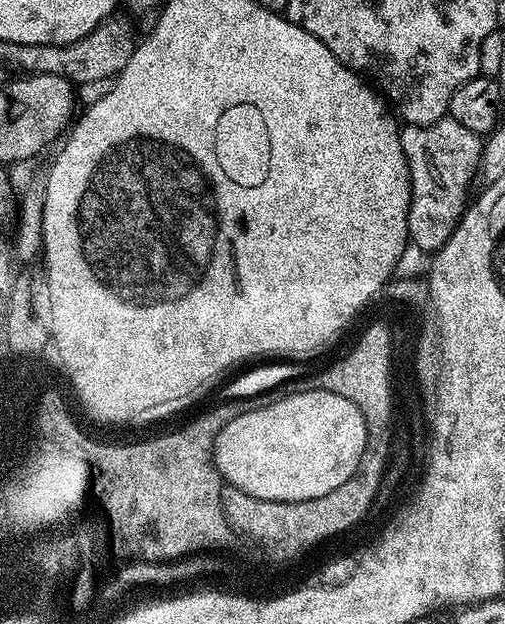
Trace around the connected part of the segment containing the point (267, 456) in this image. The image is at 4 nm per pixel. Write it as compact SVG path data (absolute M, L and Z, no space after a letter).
M327 390L283 393L276 404L229 421L216 436L214 466L229 485L260 500L292 502L322 497L344 484L356 472L361 456L368 449L366 417L352 400Z

